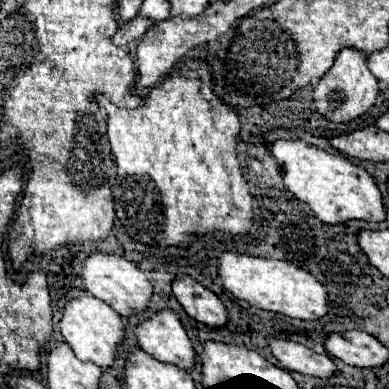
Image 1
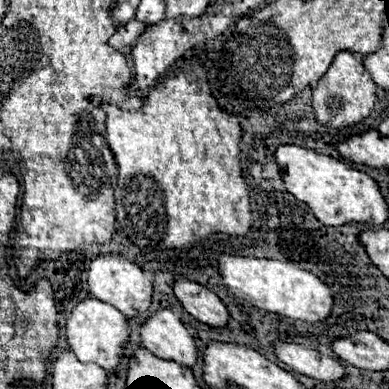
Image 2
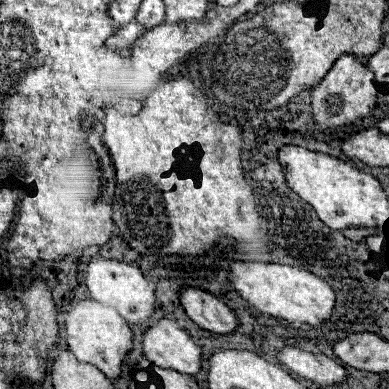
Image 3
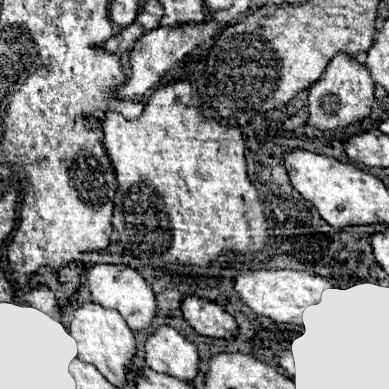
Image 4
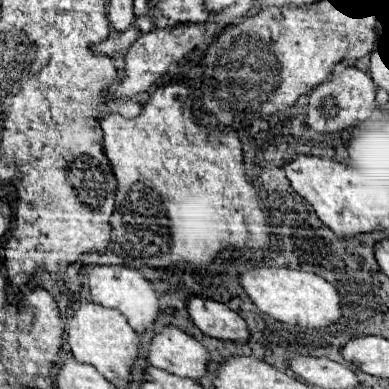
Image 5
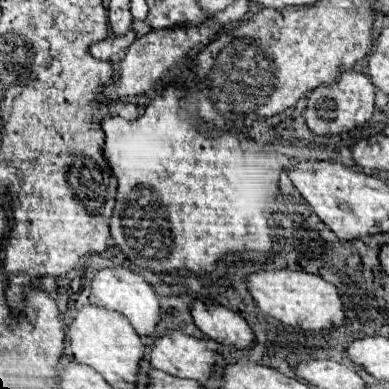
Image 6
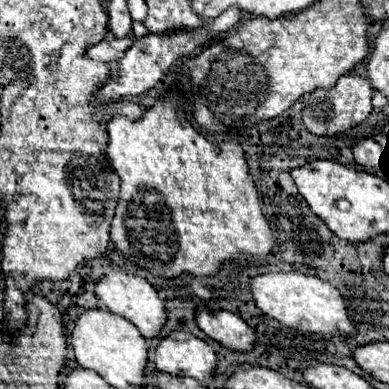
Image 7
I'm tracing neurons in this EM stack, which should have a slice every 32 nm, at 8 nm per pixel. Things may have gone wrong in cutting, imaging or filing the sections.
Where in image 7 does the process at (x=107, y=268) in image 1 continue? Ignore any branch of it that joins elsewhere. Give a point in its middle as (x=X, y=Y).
(x=132, y=296)

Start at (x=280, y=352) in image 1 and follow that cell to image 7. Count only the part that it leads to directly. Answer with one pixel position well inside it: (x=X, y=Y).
(x=338, y=381)

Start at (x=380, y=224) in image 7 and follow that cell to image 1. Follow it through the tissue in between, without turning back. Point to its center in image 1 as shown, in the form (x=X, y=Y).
(x=336, y=190)

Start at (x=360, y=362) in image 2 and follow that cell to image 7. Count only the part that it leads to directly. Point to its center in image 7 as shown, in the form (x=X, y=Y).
(x=387, y=362)

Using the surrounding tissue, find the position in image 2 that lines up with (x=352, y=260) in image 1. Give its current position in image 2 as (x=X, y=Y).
(x=351, y=258)

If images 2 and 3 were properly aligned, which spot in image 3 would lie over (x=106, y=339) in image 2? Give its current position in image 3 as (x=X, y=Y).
(x=105, y=341)

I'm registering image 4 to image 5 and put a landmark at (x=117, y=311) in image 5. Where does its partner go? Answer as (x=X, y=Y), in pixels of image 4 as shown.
(x=118, y=313)

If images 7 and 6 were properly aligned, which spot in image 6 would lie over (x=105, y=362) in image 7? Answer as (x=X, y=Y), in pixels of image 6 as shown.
(x=103, y=360)

